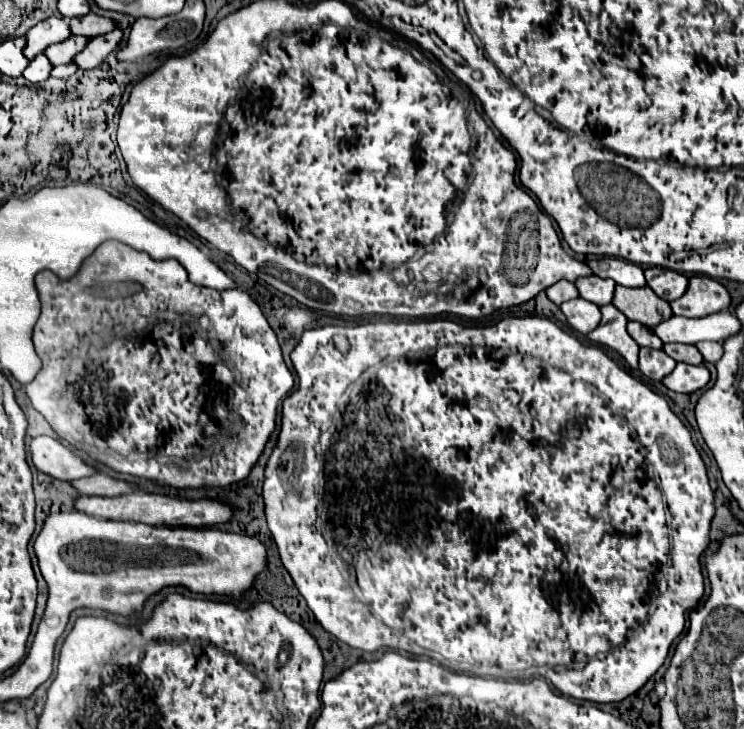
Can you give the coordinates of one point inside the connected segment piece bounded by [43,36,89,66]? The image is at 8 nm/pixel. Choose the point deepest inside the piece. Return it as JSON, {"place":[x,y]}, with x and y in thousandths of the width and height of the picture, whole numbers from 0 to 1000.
{"place":[82,73]}

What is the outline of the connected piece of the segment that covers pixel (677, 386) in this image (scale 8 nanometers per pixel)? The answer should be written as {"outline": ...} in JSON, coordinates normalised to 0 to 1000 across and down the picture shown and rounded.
{"outline":[[[910,499],[907,508],[902,513],[897,513],[888,524],[894,532],[899,532],[905,538],[929,540],[953,524],[953,508],[948,502]]]}

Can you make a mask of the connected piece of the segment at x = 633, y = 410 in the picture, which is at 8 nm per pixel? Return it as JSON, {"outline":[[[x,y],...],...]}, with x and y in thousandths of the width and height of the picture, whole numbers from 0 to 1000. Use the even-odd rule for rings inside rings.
{"outline":[[[707,432],[707,433],[706,433],[706,436],[695,436],[695,433],[684,433],[684,436],[676,436],[676,439],[673,439],[673,442],[668,442],[668,444],[663,444],[663,447],[622,447],[622,444],[614,444],[614,442],[609,442],[609,439],[566,439],[566,442],[534,442],[534,439],[526,439],[526,442],[493,442],[493,444],[483,444],[483,447],[472,447],[472,450],[466,450],[466,447],[464,447],[464,450],[458,450],[458,447],[437,447],[437,450],[426,450],[426,453],[413,453],[413,455],[410,455],[410,458],[407,458],[407,461],[405,461],[405,469],[402,469],[402,472],[399,472],[399,475],[397,475],[397,480],[394,480],[394,483],[391,483],[391,494],[394,494],[394,502],[397,502],[397,508],[399,508],[399,516],[402,516],[402,535],[399,535],[399,538],[394,538],[394,540],[391,540],[391,543],[388,543],[388,546],[386,546],[386,549],[383,549],[383,551],[380,551],[380,582],[378,582],[378,595],[375,595],[375,604],[372,604],[372,615],[370,615],[370,617],[367,617],[367,623],[364,623],[364,628],[362,628],[362,634],[359,634],[359,642],[356,642],[356,664],[353,664],[353,668],[352,668],[352,682],[353,682],[353,689],[356,689],[356,711],[359,711],[359,722],[362,722],[362,727],[364,727],[364,735],[367,735],[367,741],[370,741],[370,746],[372,746],[372,754],[375,754],[375,765],[378,765],[378,771],[380,771],[380,776],[383,776],[383,782],[386,782],[386,785],[388,785],[388,787],[391,787],[391,793],[394,793],[394,798],[397,798],[397,804],[399,804],[399,809],[402,809],[402,812],[405,812],[405,818],[407,818],[407,820],[410,820],[410,826],[413,826],[413,831],[415,831],[415,837],[418,837],[418,840],[421,840],[421,842],[423,842],[423,848],[426,848],[426,853],[429,853],[429,856],[431,856],[431,859],[434,859],[434,861],[437,861],[437,864],[440,864],[440,867],[442,867],[442,870],[445,870],[445,872],[450,872],[450,875],[453,875],[453,878],[458,878],[458,881],[464,881],[464,883],[466,883],[466,886],[472,886],[472,889],[480,889],[480,892],[488,892],[488,894],[507,894],[507,892],[509,892],[509,889],[528,889],[528,892],[544,892],[544,894],[550,894],[550,897],[543,897],[543,896],[539,896],[539,894],[536,894],[536,897],[542,897],[542,900],[550,900],[550,903],[566,903],[566,905],[579,905],[579,908],[587,908],[587,911],[595,911],[595,914],[598,914],[598,916],[603,916],[603,919],[612,919],[612,922],[625,922],[625,925],[628,925],[628,927],[629,927],[629,926],[630,926],[630,927],[633,927],[633,930],[636,930],[636,936],[633,936],[633,938],[630,938],[630,944],[633,944],[633,949],[649,949],[649,930],[652,930],[652,933],[657,933],[657,952],[660,952],[660,955],[663,955],[663,957],[665,957],[665,952],[673,952],[673,949],[679,949],[679,947],[676,947],[676,944],[679,944],[679,938],[692,938],[692,936],[707,936],[707,934],[708,934],[708,933],[710,933],[710,930],[714,930],[714,927],[716,927],[716,929],[715,929],[715,930],[714,930],[714,931],[711,931],[711,934],[712,934],[712,933],[715,933],[715,931],[716,931],[716,930],[727,930],[727,931],[728,931],[728,933],[733,933],[733,936],[735,936],[735,934],[734,934],[734,933],[738,933],[738,936],[741,936],[741,938],[743,938],[743,941],[746,941],[746,944],[749,944],[749,947],[751,947],[751,949],[754,949],[754,952],[757,952],[757,955],[767,955],[767,957],[773,957],[773,960],[786,960],[786,963],[800,963],[800,966],[819,966],[819,963],[835,963],[835,960],[837,960],[837,957],[843,957],[843,955],[848,955],[848,952],[853,952],[853,949],[856,949],[856,947],[862,947],[862,944],[864,944],[864,941],[867,941],[867,936],[870,936],[870,933],[872,933],[872,930],[875,930],[875,927],[878,927],[878,925],[880,925],[880,922],[883,922],[883,919],[886,919],[886,916],[888,916],[888,914],[891,914],[891,908],[894,908],[894,903],[897,903],[897,897],[899,897],[899,889],[902,889],[902,883],[905,883],[905,878],[907,878],[907,875],[910,875],[910,872],[913,872],[913,870],[915,870],[915,867],[918,867],[918,861],[921,861],[921,840],[926,840],[926,837],[929,837],[929,834],[934,834],[934,831],[937,831],[937,829],[940,829],[940,823],[942,823],[942,818],[945,818],[945,815],[948,815],[948,801],[945,801],[945,785],[942,785],[942,760],[945,760],[945,757],[948,757],[948,754],[950,754],[950,752],[953,752],[953,727],[956,727],[956,713],[958,713],[958,708],[961,708],[961,689],[958,689],[958,672],[956,672],[956,667],[953,667],[953,658],[950,658],[950,645],[948,645],[948,636],[945,636],[945,631],[942,631],[942,623],[940,623],[940,620],[937,620],[937,615],[934,615],[934,612],[931,612],[931,604],[929,604],[929,595],[926,595],[926,590],[923,590],[923,587],[921,587],[921,584],[918,584],[918,579],[915,579],[915,576],[913,576],[913,573],[910,573],[910,571],[907,571],[907,568],[905,568],[905,565],[902,565],[902,560],[899,560],[899,554],[897,554],[897,549],[894,549],[894,546],[892,546],[892,545],[891,545],[891,543],[888,543],[888,542],[886,542],[886,540],[883,540],[883,539],[880,539],[880,538],[878,538],[878,535],[876,535],[876,534],[875,534],[875,532],[874,532],[874,531],[872,531],[872,529],[871,529],[871,528],[868,528],[868,527],[867,527],[867,525],[866,525],[866,524],[863,524],[863,523],[860,523],[860,521],[858,521],[858,520],[856,520],[856,519],[853,519],[853,517],[851,517],[851,516],[848,516],[848,513],[847,513],[847,512],[845,512],[845,510],[844,510],[844,509],[841,509],[841,508],[840,508],[840,506],[837,506],[837,505],[836,505],[836,503],[835,503],[835,502],[832,502],[832,499],[831,499],[831,498],[829,498],[829,497],[827,497],[827,495],[825,495],[825,494],[824,494],[824,492],[821,492],[821,491],[819,491],[819,488],[816,488],[816,486],[815,486],[815,484],[813,484],[813,483],[812,483],[812,481],[810,481],[810,479],[809,479],[809,477],[808,477],[808,476],[805,476],[805,475],[802,475],[802,473],[794,473],[794,472],[792,472],[792,471],[788,471],[788,469],[782,469],[782,468],[781,468],[781,466],[778,466],[778,465],[777,465],[777,464],[776,464],[776,462],[773,462],[773,461],[772,461],[772,460],[769,460],[769,458],[765,458],[765,457],[762,457],[762,455],[761,455],[761,454],[758,454],[758,453],[754,453],[754,450],[751,450],[751,447],[749,447],[749,444],[743,444],[743,442],[741,442],[741,439],[735,439],[735,436],[724,436],[724,433],[716,433],[716,432]],[[394,628],[407,628],[407,645],[405,645],[405,647],[402,647],[402,650],[397,650],[397,647],[394,647]]]}

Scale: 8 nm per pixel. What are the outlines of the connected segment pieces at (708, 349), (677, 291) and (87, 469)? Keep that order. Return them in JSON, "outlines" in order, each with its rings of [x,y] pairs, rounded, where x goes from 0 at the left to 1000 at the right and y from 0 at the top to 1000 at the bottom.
{"outlines":[[[[940,469],[937,480],[945,486],[950,497],[964,497],[972,488],[972,477],[966,469]]],[[[870,368],[867,370],[870,392],[891,412],[902,414],[910,412],[915,403],[921,403],[923,395],[923,379],[913,373],[899,373],[891,368]]],[[[50,598],[44,601],[39,620],[44,639],[74,658],[101,658],[128,650],[122,639],[103,628],[103,623],[77,601]]]]}

